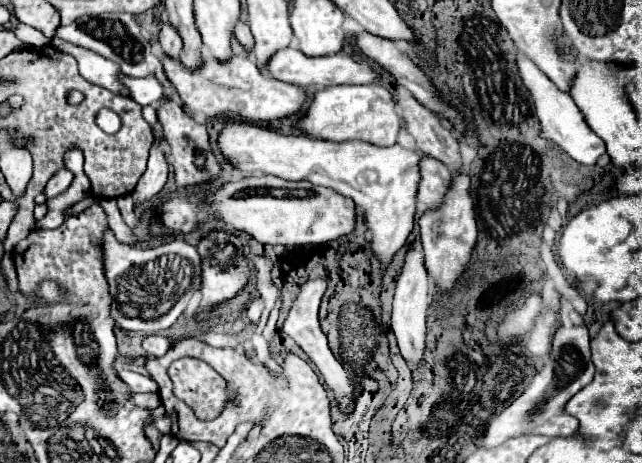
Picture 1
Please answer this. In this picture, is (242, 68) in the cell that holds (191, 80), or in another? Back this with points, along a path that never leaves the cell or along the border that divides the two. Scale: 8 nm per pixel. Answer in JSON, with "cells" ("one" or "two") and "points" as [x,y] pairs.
{"cells":"one","points":[[210,71]]}

